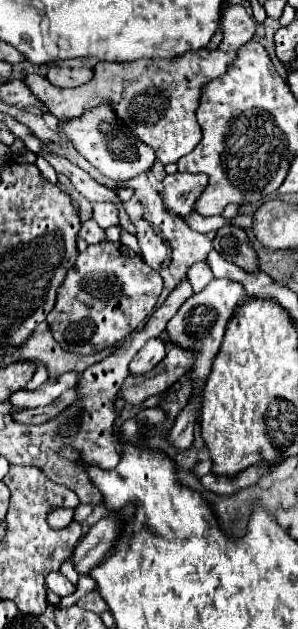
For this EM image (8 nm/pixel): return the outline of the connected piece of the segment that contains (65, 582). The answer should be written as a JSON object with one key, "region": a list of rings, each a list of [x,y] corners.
{"region":[[[51,571],[47,577],[45,577],[45,583],[47,583],[47,587],[53,591],[53,593],[57,593],[59,597],[67,597],[67,595],[71,595],[71,593],[75,593],[77,591],[77,585],[73,585],[65,575],[61,575],[59,571]]]}

